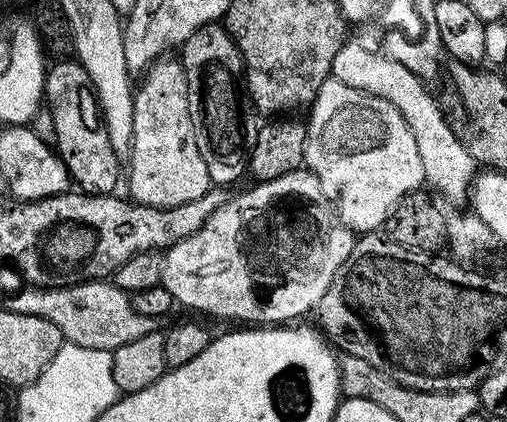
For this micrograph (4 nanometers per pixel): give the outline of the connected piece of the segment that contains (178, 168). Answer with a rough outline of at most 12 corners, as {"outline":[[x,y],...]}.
{"outline":[[183,65],[143,71],[126,186],[142,206],[210,188]]}

